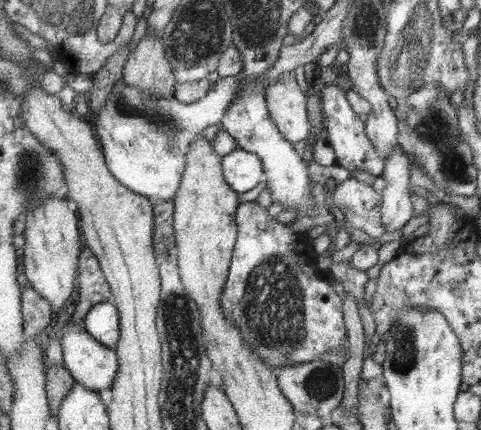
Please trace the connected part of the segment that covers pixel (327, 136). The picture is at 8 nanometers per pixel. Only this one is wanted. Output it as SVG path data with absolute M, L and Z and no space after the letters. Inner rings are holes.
M335 79L332 80L332 84L323 86L323 89L320 90L320 98L322 99L325 129L325 133L322 135L323 139L334 149L336 163L348 169L352 177L355 177L357 171L367 171L373 177L380 177L385 169L384 160L378 155L373 141L367 139L365 123L361 123L361 118L354 109L351 109L351 104L345 99L345 93L336 84Z

